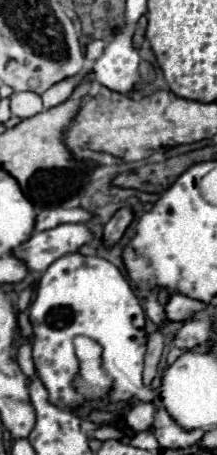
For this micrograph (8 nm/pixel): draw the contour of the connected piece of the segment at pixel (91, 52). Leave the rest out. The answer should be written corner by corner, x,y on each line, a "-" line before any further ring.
91,40
87,46
85,46
85,58
89,62
95,62
101,54
103,54
103,48
105,48
105,42
103,40

